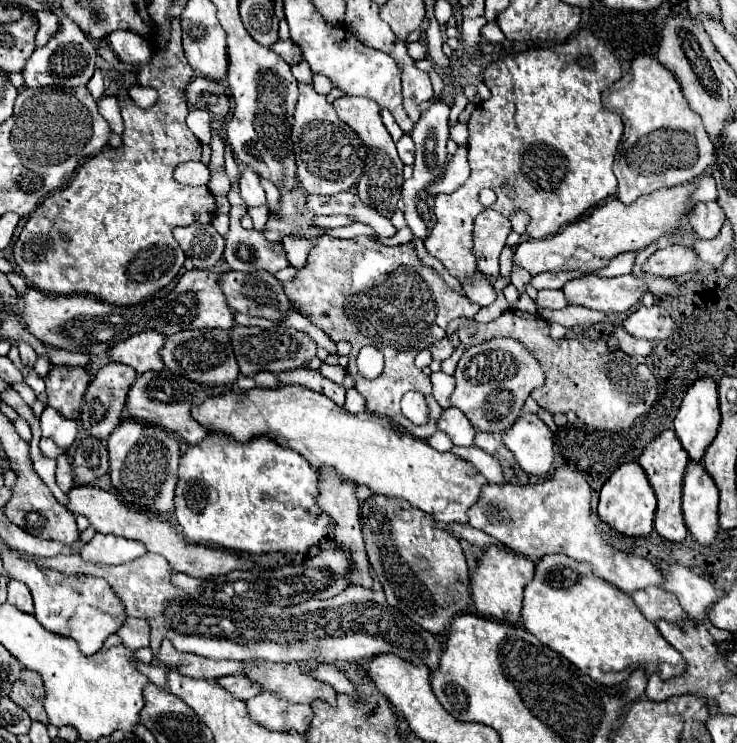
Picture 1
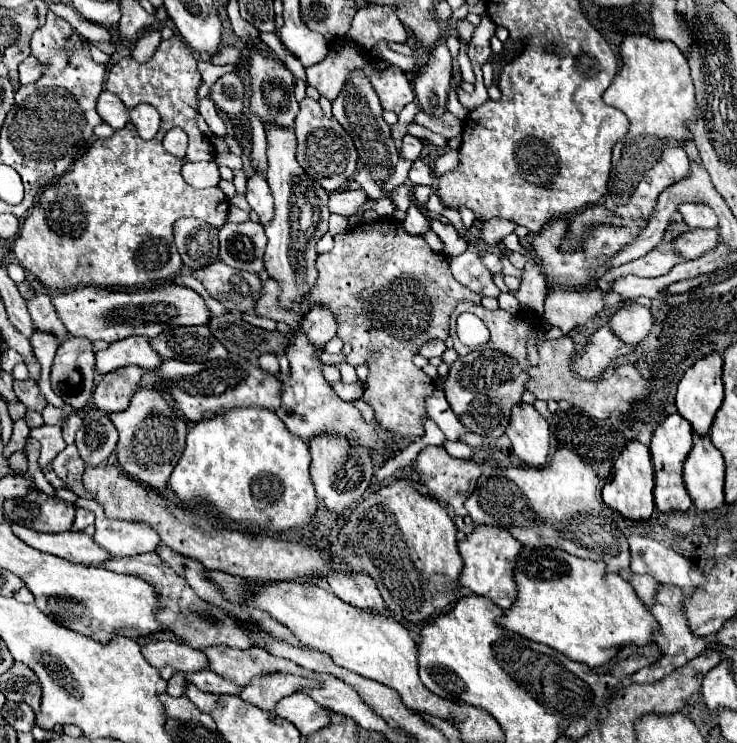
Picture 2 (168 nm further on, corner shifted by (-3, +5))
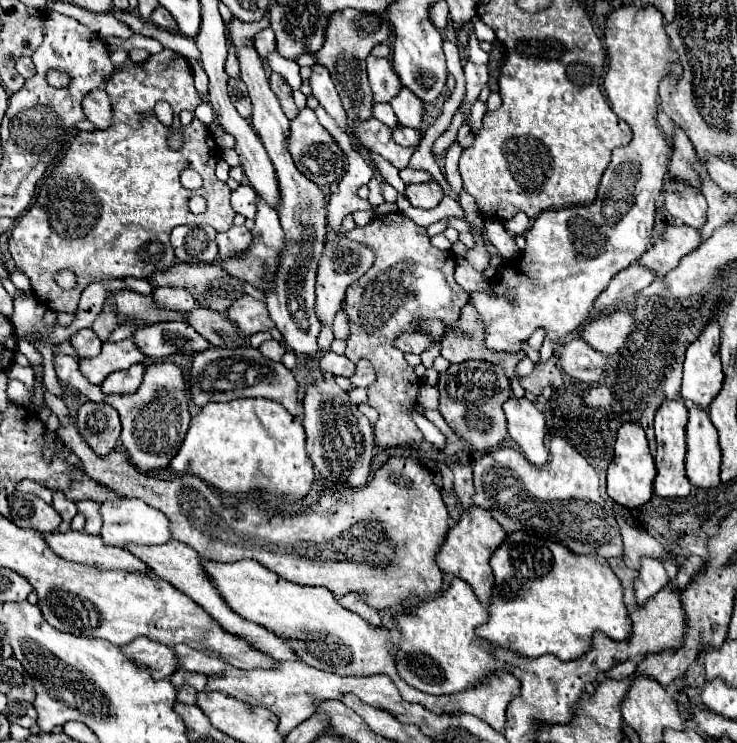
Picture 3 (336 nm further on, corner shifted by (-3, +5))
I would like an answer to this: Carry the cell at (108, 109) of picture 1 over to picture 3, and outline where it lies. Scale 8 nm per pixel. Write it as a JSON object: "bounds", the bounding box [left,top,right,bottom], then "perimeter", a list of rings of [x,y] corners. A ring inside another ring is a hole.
{"bounds":[83,89,113,129],"perimeter":[[[95,89],[95,91],[89,91],[83,99],[83,113],[85,117],[97,127],[97,129],[105,129],[109,127],[111,123],[111,115],[113,115],[113,109],[111,109],[111,103],[109,103],[109,97],[105,93],[105,89]]]}

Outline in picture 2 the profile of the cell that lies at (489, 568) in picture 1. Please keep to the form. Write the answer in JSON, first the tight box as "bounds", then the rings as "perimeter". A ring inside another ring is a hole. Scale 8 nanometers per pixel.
{"bounds":[459,527,523,609],"perimeter":[[[475,527],[471,535],[467,535],[463,541],[459,541],[459,553],[463,557],[463,571],[461,571],[461,585],[471,589],[475,595],[489,597],[495,605],[501,609],[513,607],[517,599],[517,583],[515,583],[515,565],[519,559],[523,545],[517,543],[517,539],[501,529],[501,527]]]}

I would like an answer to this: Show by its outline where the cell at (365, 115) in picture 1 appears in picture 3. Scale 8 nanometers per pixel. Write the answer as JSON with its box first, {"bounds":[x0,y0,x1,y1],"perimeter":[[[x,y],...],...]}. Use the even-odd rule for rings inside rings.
{"bounds":[315,9,391,133],"perimeter":[[[341,9],[341,11],[335,11],[333,15],[329,15],[323,47],[315,55],[317,55],[317,63],[327,67],[331,73],[331,79],[333,79],[337,93],[343,101],[343,107],[347,111],[347,123],[349,123],[351,133],[353,133],[353,123],[369,119],[371,107],[373,107],[367,73],[365,73],[365,59],[371,53],[371,49],[375,45],[379,45],[381,41],[387,41],[389,35],[391,35],[391,29],[389,29],[385,17],[381,17],[381,15],[357,11],[357,9]]]}

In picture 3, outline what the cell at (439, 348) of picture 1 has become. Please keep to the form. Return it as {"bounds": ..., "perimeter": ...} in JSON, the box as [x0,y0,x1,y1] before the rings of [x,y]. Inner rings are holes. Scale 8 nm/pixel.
{"bounds":[393,333,431,353],"perimeter":[[[403,333],[393,341],[393,347],[397,347],[403,353],[423,353],[427,347],[431,347],[429,339],[425,339],[425,335],[421,333]]]}

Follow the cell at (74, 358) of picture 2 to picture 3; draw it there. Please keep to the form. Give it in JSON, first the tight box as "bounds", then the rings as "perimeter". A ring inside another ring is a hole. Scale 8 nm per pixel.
{"bounds":[71,329,101,357],"perimeter":[[[81,329],[71,337],[71,345],[77,351],[77,357],[95,357],[101,351],[101,339],[93,329]]]}

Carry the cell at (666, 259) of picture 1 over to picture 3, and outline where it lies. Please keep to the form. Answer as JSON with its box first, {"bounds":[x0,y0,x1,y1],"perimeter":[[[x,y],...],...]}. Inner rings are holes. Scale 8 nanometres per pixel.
{"bounds":[593,263,655,313],"perimeter":[[[633,263],[633,267],[627,267],[625,271],[619,271],[609,287],[595,299],[593,309],[597,313],[603,313],[611,307],[615,307],[617,303],[633,297],[637,291],[645,289],[647,285],[651,285],[655,279],[653,271],[645,271],[645,267],[641,267],[639,263]]]}

